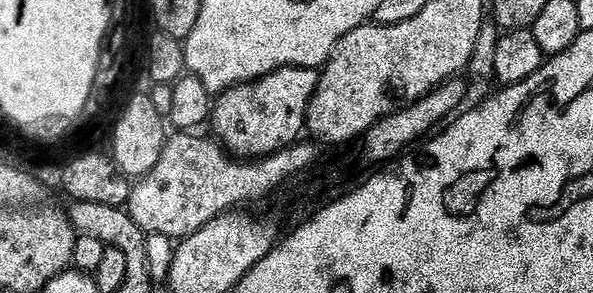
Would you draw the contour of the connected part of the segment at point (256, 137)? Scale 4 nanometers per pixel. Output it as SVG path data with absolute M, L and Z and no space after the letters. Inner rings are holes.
M284 66L252 82L244 82L223 91L214 102L210 112L210 126L216 129L215 137L229 154L240 160L263 160L287 151L300 137L305 137L308 124L308 111L312 98L320 84L320 74L306 66Z

